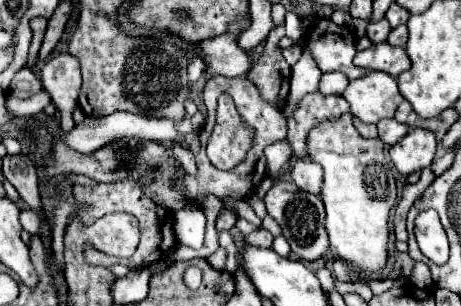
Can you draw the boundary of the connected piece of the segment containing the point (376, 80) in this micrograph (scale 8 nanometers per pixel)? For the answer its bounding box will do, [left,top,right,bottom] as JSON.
[342,72,404,124]

